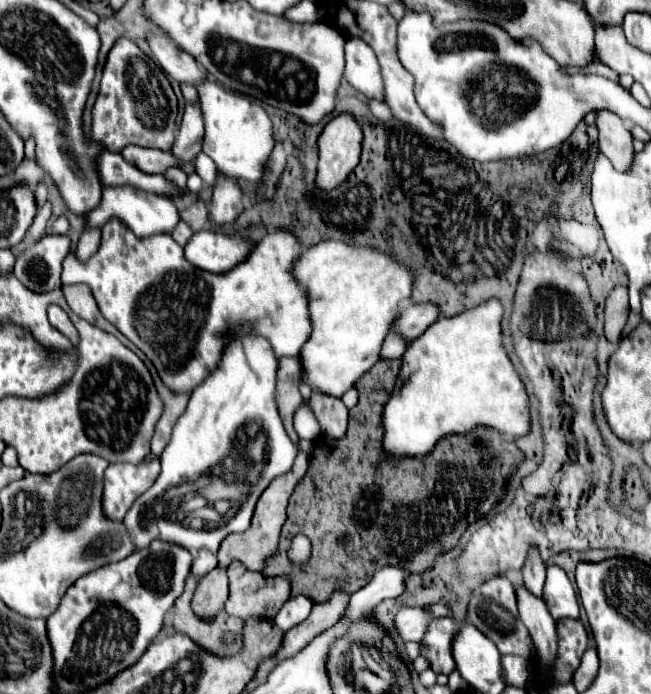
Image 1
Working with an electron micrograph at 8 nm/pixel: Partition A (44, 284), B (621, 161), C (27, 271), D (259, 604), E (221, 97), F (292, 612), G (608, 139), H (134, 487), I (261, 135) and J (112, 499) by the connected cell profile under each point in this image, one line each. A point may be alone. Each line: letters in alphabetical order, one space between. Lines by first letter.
A C
B G
D
E I
F
H J

